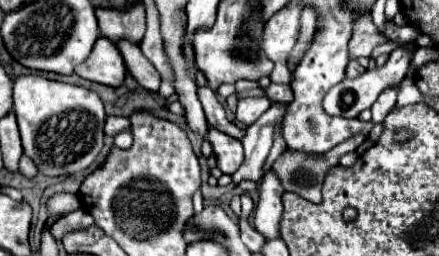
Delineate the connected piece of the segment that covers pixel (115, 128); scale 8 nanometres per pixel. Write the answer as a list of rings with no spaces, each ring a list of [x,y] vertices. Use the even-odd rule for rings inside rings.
[[[109,116],[105,122],[105,134],[107,136],[119,134],[123,128],[129,128],[129,120],[123,116]]]

